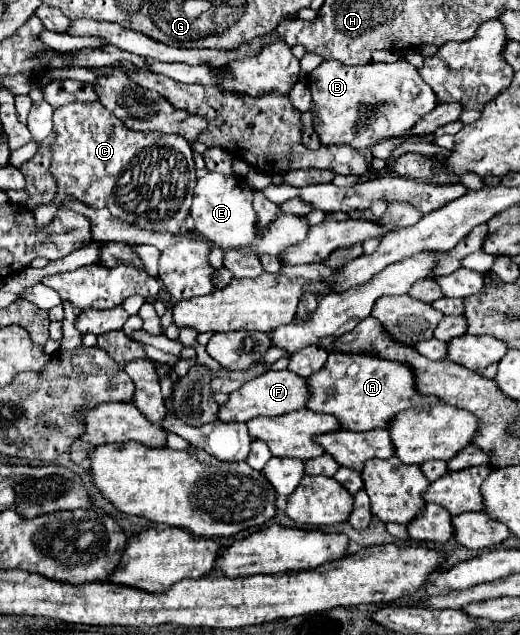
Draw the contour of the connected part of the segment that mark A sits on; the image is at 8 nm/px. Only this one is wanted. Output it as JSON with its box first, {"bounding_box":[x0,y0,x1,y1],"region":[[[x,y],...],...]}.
{"bounding_box":[307,353,439,431],"region":[[[329,353],[325,367],[309,375],[307,389],[307,409],[333,415],[345,431],[371,431],[387,427],[387,421],[399,411],[425,403],[439,403],[437,399],[417,393],[413,387],[413,371],[409,371],[403,363],[377,359],[373,355]]]}

